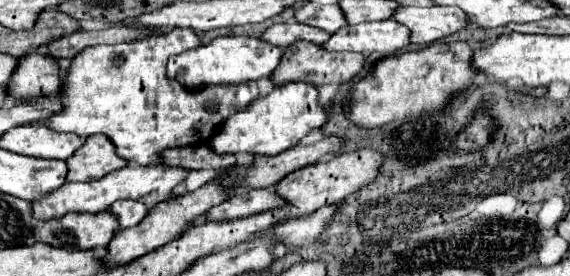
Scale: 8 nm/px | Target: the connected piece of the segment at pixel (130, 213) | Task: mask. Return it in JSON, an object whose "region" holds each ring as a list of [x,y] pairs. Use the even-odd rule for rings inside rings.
{"region":[[[118,200],[110,206],[110,212],[118,218],[120,228],[130,228],[144,220],[144,216],[148,214],[148,208],[146,204],[136,200]]]}

